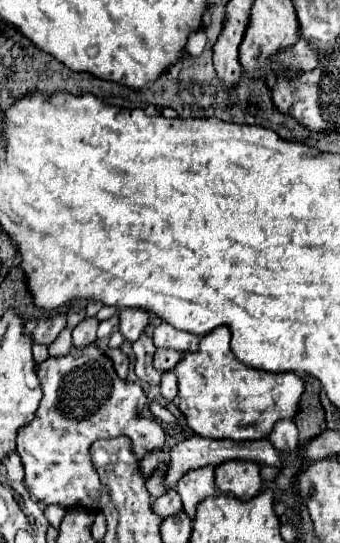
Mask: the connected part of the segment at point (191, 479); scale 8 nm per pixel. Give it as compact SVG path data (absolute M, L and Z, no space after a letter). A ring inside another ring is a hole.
M207 465L207 467L199 467L199 469L193 469L193 471L187 471L179 483L177 483L177 493L181 495L183 499L183 509L185 513L193 519L195 515L195 505L209 497L209 495L217 495L217 487L213 483L213 471L215 467Z

